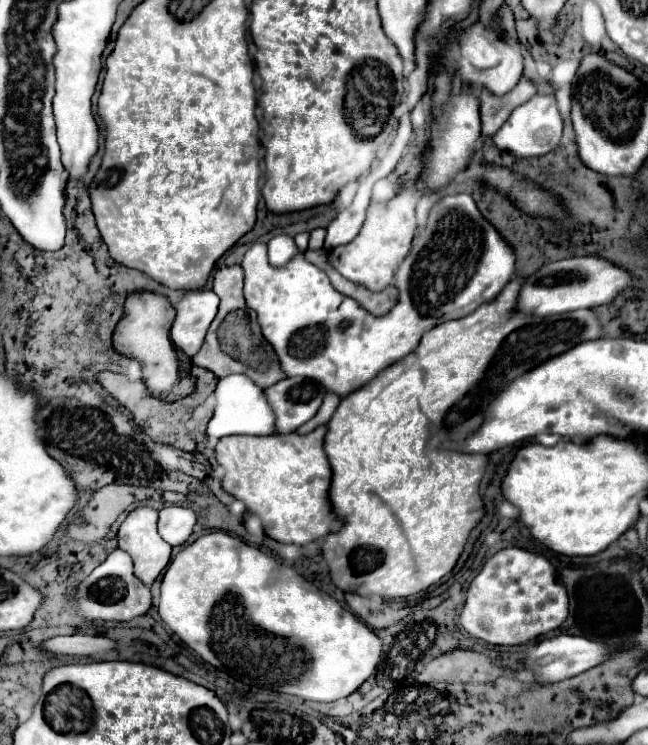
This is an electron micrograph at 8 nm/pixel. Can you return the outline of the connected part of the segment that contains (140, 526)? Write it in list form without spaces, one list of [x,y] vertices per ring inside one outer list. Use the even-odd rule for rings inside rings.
[[[142,506],[142,508],[132,510],[128,514],[128,518],[122,522],[120,530],[118,530],[118,548],[122,548],[124,552],[128,552],[132,556],[132,560],[134,560],[134,574],[138,574],[138,578],[146,586],[152,586],[152,582],[168,566],[170,556],[172,556],[172,546],[166,544],[160,538],[158,530],[156,530],[156,522],[158,522],[158,512],[148,508],[148,506]]]

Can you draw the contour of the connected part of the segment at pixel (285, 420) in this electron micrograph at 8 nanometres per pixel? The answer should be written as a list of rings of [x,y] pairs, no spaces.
[[[286,378],[264,390],[276,416],[276,434],[290,434],[308,422],[324,398],[322,386],[306,378]]]

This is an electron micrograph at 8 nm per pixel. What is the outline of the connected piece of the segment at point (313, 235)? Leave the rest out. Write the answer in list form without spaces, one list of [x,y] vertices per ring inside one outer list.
[[[324,228],[312,230],[312,232],[310,232],[310,244],[308,244],[308,250],[322,250],[324,236],[326,236],[326,230],[324,230]]]

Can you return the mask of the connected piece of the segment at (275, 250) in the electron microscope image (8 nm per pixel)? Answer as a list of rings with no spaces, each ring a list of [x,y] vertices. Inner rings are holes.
[[[274,236],[268,242],[268,258],[272,266],[284,266],[294,254],[298,254],[298,248],[290,236]]]

